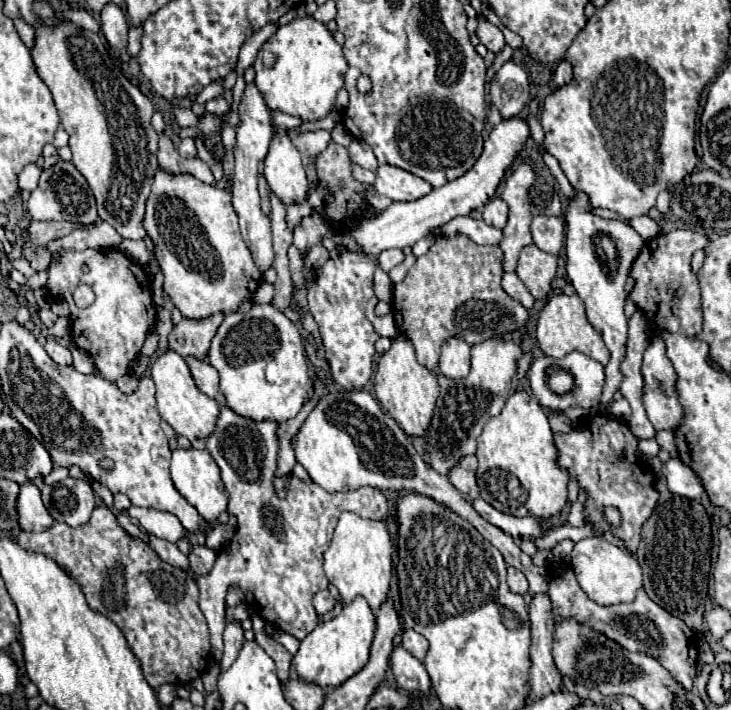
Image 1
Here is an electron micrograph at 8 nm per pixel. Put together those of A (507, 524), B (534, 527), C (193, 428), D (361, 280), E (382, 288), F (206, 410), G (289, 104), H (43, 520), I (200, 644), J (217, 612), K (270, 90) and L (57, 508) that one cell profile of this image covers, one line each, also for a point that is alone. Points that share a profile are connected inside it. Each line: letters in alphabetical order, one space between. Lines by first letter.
A B
C F
D
E
G K
H
I
J
L

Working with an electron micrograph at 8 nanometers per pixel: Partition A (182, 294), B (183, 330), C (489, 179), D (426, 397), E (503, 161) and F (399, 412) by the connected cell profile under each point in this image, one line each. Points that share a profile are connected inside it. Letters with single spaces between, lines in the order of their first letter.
A
B
C E
D F

